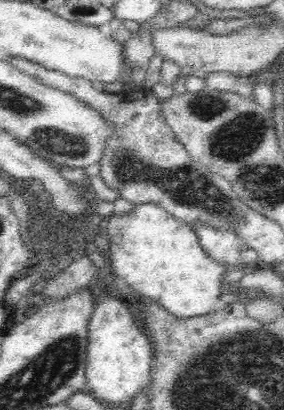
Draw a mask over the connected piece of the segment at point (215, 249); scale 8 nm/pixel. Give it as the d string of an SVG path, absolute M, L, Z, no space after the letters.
M192 226L192 229L198 233L200 243L212 257L224 261L230 267L243 264L240 262L240 252L245 248L239 245L233 232L211 226Z

